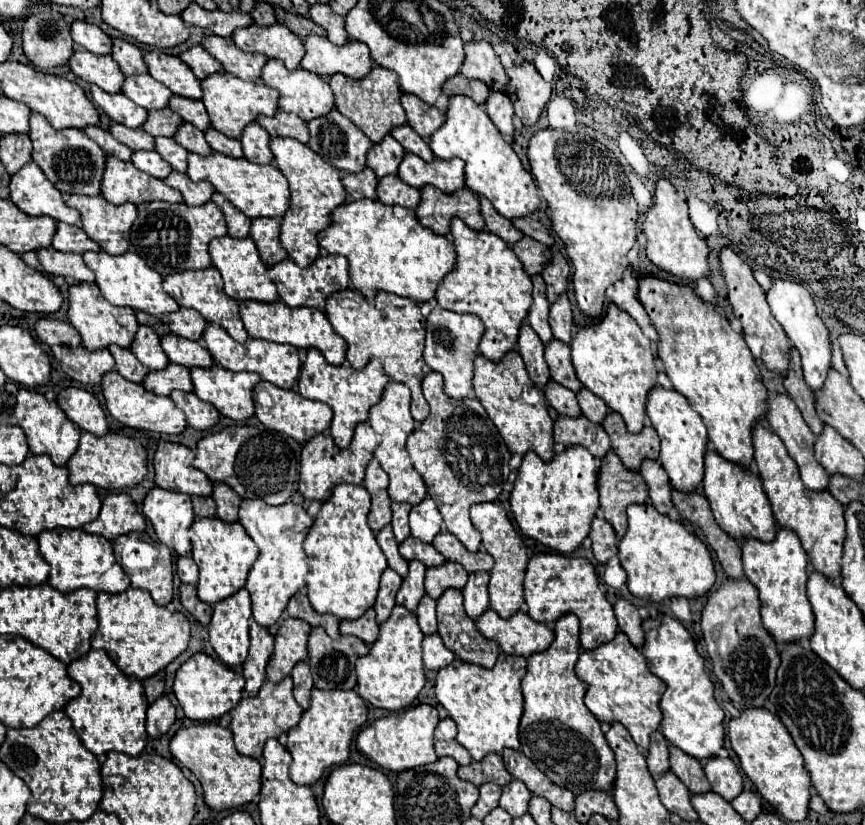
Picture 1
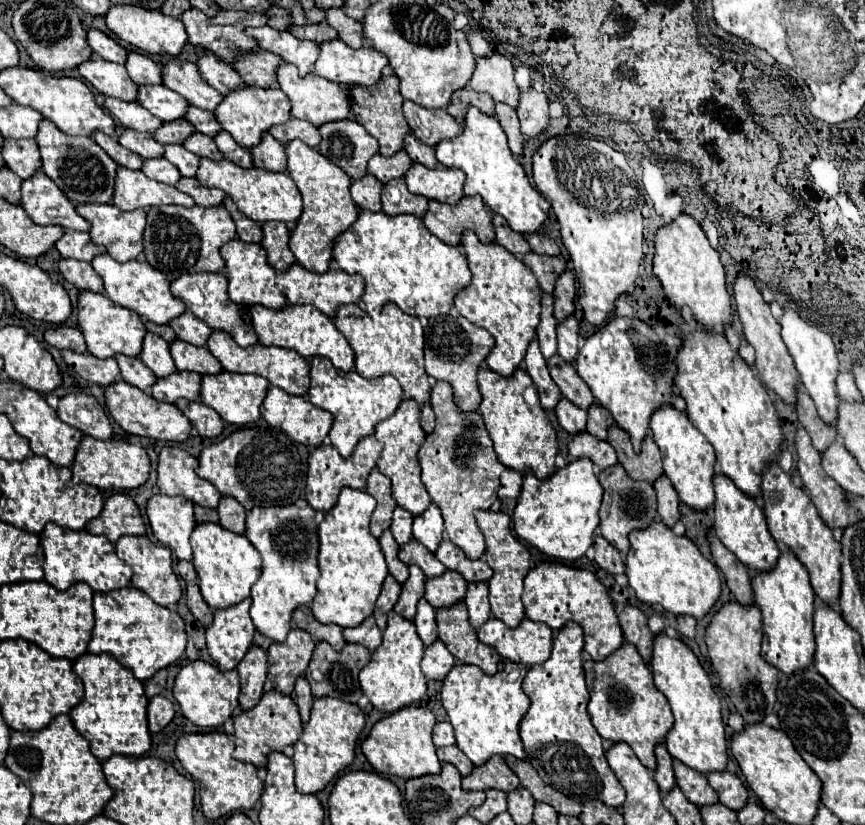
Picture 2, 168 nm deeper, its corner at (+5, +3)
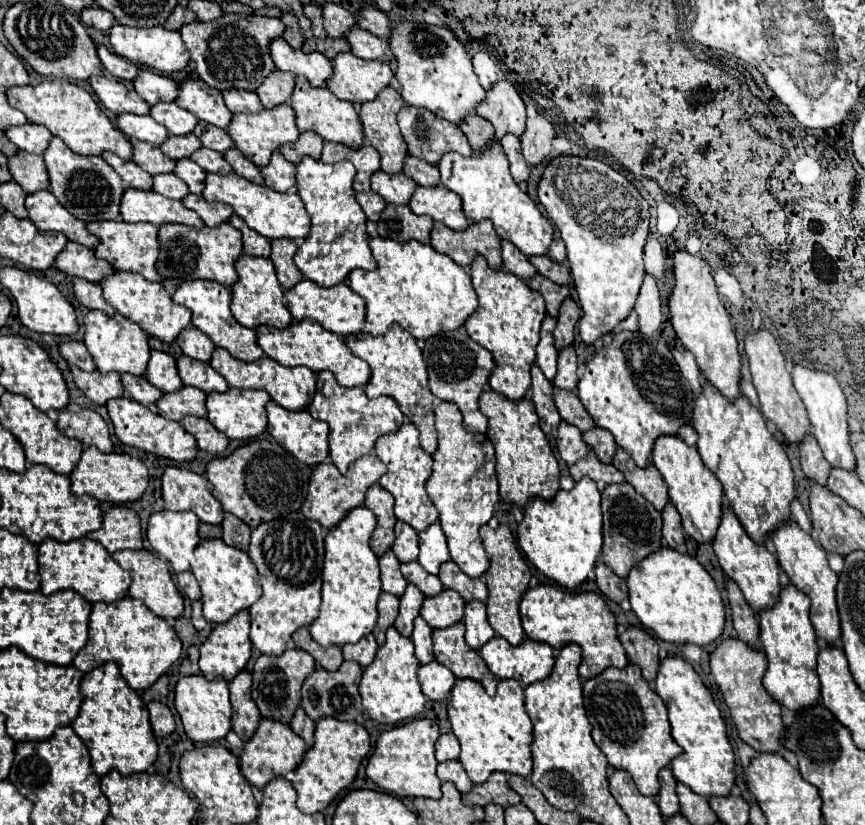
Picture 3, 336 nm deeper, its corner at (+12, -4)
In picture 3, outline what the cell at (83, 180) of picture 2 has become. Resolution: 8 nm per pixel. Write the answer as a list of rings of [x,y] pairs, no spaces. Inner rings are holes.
[[[53,137],[43,151],[43,159],[49,173],[49,191],[55,199],[67,207],[81,221],[105,221],[105,219],[121,219],[119,203],[121,195],[127,189],[123,179],[97,155],[75,155],[59,137]]]

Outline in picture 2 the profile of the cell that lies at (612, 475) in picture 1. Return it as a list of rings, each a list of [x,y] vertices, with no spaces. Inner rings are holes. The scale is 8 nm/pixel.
[[[616,464],[614,468],[600,472],[600,484],[604,486],[604,500],[600,508],[600,534],[622,554],[626,556],[630,550],[628,534],[632,530],[644,530],[656,520],[656,492],[648,482],[632,480],[626,470]]]

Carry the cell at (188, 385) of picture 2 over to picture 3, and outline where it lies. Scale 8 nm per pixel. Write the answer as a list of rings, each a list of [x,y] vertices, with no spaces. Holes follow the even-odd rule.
[[[181,387],[173,393],[163,393],[163,399],[155,403],[159,415],[171,421],[181,421],[185,415],[197,415],[205,417],[205,393],[197,387]]]

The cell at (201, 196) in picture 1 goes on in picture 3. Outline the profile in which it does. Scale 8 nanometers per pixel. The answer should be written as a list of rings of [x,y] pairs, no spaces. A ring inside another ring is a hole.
[[[189,193],[185,199],[183,199],[183,205],[187,205],[187,209],[193,209],[205,225],[211,225],[215,227],[217,223],[223,223],[227,221],[231,215],[233,215],[233,209],[225,203],[207,203],[201,195],[195,195],[195,193]]]

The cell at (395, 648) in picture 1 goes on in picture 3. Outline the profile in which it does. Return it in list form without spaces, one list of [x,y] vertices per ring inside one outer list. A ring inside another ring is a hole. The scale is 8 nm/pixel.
[[[395,627],[387,629],[387,641],[377,649],[375,661],[363,669],[359,693],[369,717],[383,725],[397,725],[405,719],[415,719],[425,707],[425,695],[417,681],[419,661],[413,651],[413,641],[399,635]]]

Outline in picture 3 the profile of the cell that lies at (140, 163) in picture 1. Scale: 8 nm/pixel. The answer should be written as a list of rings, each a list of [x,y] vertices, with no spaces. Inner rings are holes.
[[[173,173],[155,175],[153,177],[153,191],[161,193],[161,195],[165,195],[169,199],[183,199],[189,193],[187,185],[181,179],[177,179]]]

